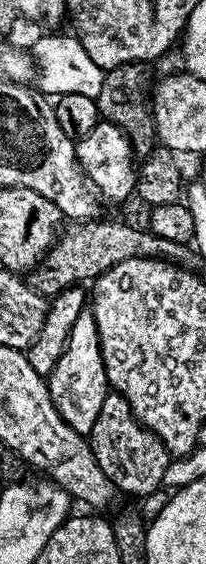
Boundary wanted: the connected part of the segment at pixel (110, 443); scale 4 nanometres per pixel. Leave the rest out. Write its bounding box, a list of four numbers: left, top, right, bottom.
[90,391,170,497]

